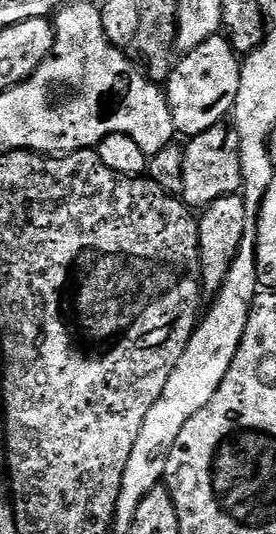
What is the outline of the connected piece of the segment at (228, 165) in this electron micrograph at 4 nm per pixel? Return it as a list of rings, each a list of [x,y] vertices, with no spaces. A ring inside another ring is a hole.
[[[223,122],[193,137],[184,148],[184,186],[180,196],[191,209],[202,210],[206,205],[225,196],[235,195],[242,188],[240,142],[238,133]]]

